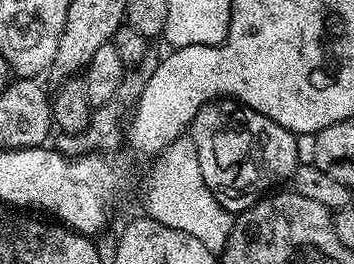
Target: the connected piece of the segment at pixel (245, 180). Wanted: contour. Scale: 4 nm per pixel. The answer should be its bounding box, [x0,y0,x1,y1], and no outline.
[192,99,299,195]

